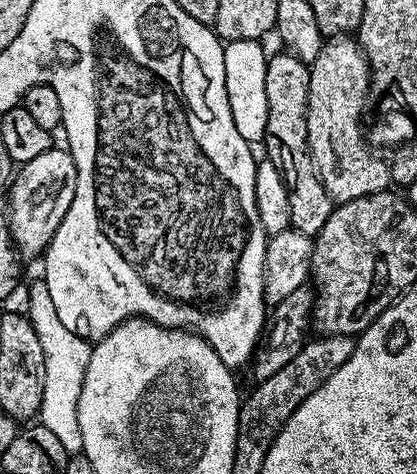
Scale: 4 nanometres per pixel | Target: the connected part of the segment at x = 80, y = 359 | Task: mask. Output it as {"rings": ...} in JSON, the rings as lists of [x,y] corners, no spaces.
{"rings":[[[36,281],[29,289],[26,314],[38,333],[38,341],[42,341],[42,354],[46,356],[46,385],[42,389],[39,422],[53,429],[68,427],[72,437],[79,436],[78,397],[82,397],[82,381],[86,377],[86,365],[90,365],[93,344],[62,325],[62,317],[58,309],[54,309],[50,289],[46,289],[43,281]]]}

